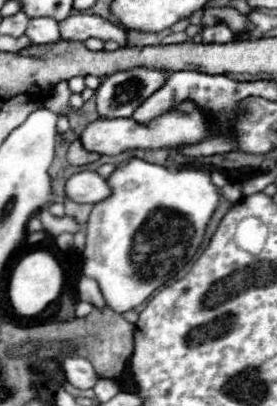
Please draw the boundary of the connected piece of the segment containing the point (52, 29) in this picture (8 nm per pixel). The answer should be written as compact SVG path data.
M39 17L39 19L29 19L25 35L31 39L31 43L41 45L41 43L55 43L59 41L59 25L53 19Z

